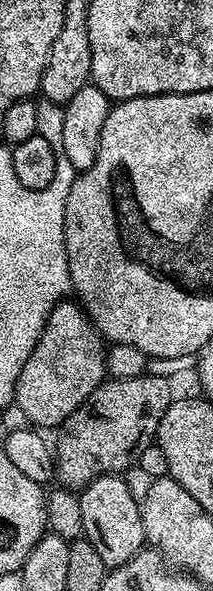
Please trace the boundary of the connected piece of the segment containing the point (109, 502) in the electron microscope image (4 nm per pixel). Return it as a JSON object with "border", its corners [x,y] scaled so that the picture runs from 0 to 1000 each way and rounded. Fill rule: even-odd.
{"border":[[[563,800],[465,804],[455,810],[423,812],[366,838],[390,907],[432,917],[441,929],[460,929],[460,942],[479,942],[493,961],[507,963],[610,949],[685,919],[662,853],[648,838],[601,826],[582,807]]]}

